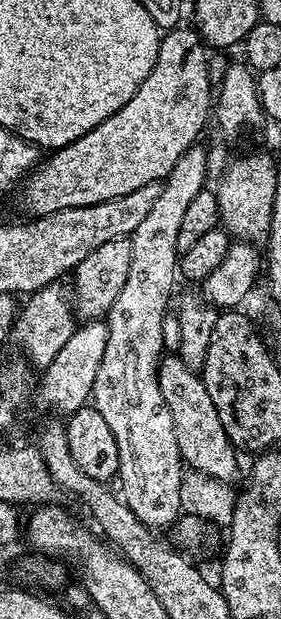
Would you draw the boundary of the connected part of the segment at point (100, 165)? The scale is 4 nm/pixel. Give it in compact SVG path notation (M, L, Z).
M183 28L162 34L153 71L121 111L109 115L81 139L54 150L48 161L40 160L23 178L19 201L32 218L105 203L129 195L137 187L162 182L173 171L173 163L200 140L199 132L213 109L213 88L206 75L209 49L198 29Z

